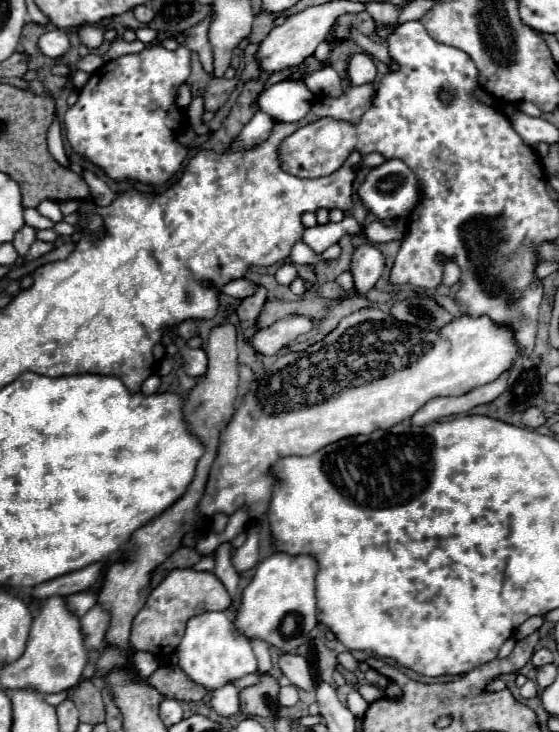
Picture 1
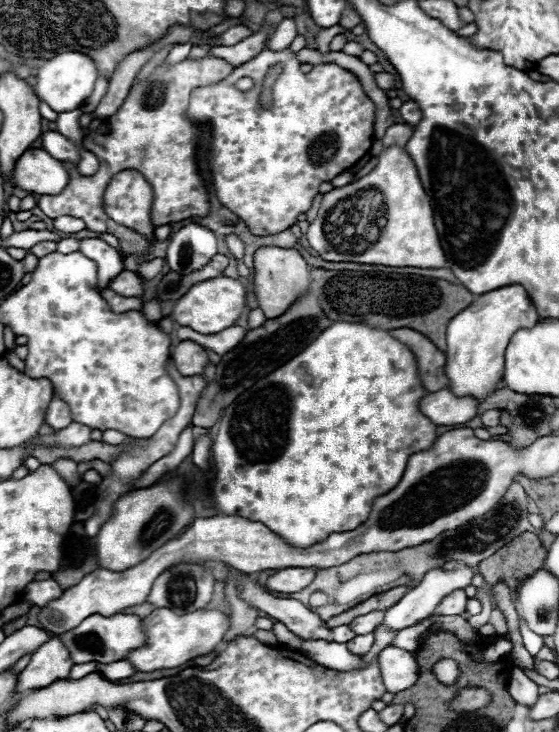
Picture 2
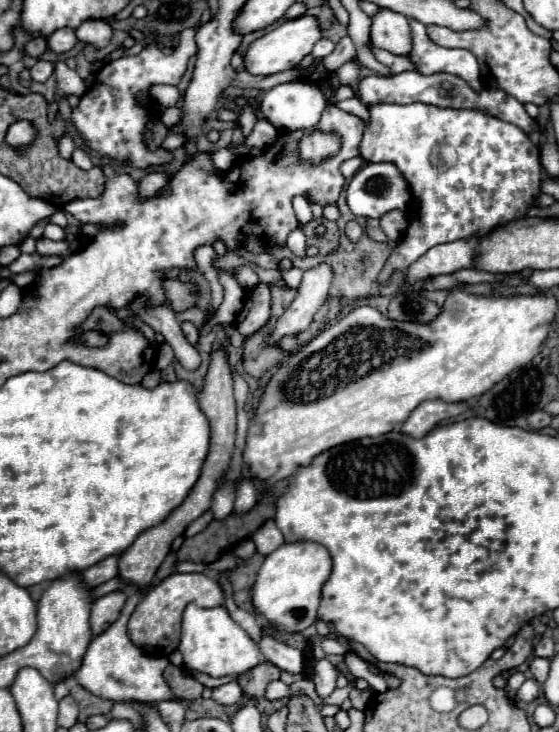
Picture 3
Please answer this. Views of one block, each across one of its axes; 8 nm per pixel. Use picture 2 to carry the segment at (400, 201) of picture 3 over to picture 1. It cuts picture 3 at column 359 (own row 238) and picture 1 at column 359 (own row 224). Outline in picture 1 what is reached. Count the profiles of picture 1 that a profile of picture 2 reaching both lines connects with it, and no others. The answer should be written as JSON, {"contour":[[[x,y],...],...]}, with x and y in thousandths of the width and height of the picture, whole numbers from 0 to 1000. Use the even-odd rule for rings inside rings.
{"contour":[[[691,219],[687,224],[665,230],[644,257],[637,260],[637,268],[651,279],[658,290],[665,290],[676,301],[705,301],[705,298],[723,298],[730,290],[748,279],[755,268],[755,254],[748,243],[737,238],[737,232],[719,221],[719,219]]]}

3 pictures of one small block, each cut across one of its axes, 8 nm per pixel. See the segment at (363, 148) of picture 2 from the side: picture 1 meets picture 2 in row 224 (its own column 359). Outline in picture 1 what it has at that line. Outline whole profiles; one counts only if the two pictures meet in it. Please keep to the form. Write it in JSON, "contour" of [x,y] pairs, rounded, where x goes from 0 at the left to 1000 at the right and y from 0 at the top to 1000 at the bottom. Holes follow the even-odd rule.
{"contour":[[[648,333],[630,347],[630,377],[637,399],[658,399],[687,372],[687,350],[665,336]]]}

